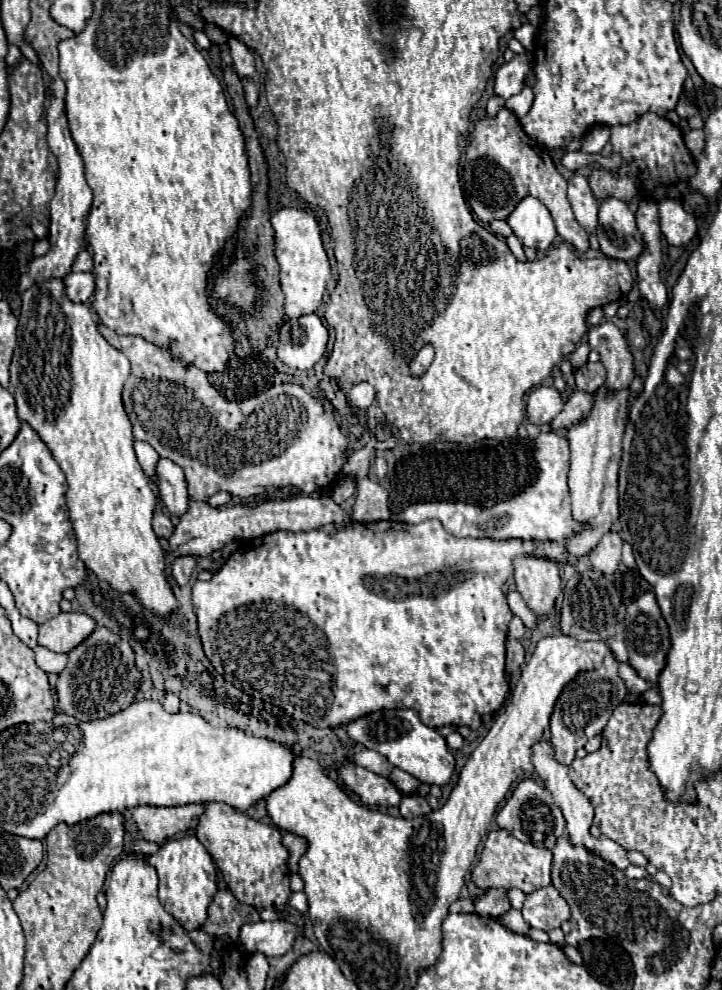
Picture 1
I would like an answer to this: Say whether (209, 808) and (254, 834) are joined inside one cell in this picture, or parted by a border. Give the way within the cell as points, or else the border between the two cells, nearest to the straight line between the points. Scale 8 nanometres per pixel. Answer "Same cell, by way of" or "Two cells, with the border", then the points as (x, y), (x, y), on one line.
Same cell, by way of (223, 831)

